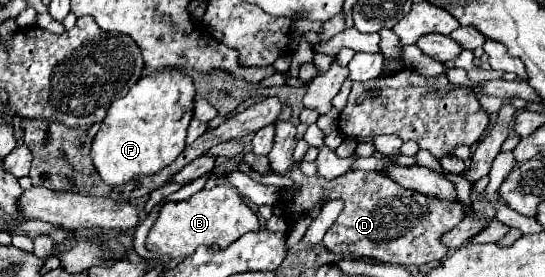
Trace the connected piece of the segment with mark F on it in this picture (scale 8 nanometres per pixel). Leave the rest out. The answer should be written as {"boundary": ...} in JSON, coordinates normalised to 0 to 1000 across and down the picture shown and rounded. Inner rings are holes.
{"boundary":[[[299,249],[259,278],[237,336],[215,357],[171,502],[167,567],[196,668],[229,668],[248,632],[281,632],[317,588],[339,538],[339,480],[354,430],[358,307],[328,249]]]}

